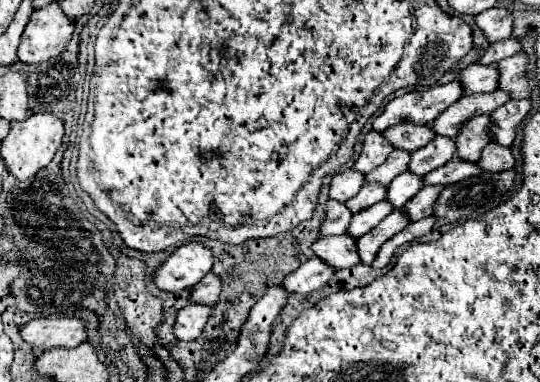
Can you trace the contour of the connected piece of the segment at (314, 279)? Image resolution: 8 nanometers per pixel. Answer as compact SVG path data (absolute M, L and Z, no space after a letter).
M311 258L305 264L301 264L297 270L293 270L291 274L287 274L285 280L281 282L281 286L285 290L289 290L289 294L307 296L313 290L325 286L333 272L335 270L331 266L327 266L325 262L321 262L319 258Z

